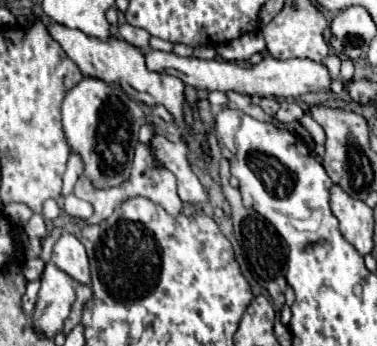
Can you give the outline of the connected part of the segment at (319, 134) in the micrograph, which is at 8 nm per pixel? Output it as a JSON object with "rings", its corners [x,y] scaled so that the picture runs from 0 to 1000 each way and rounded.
{"rings":[[[806,332],[801,344],[796,344],[796,355],[822,379],[822,390],[833,396],[833,408],[844,413],[844,419],[859,419],[865,413],[865,390],[859,390],[859,373],[822,338],[822,332]]]}

